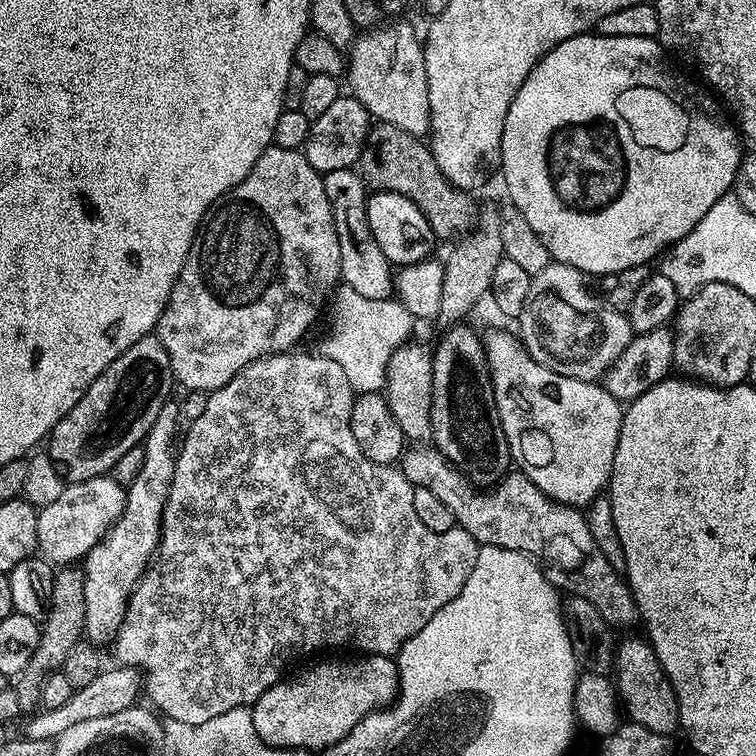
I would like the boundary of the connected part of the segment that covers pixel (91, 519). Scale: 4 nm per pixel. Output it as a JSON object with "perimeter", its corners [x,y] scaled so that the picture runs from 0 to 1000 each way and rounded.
{"perimeter":[[[147,628],[126,630],[102,640],[91,639],[81,656],[66,669],[52,673],[50,712],[52,734],[70,749],[95,749],[110,742],[126,720],[148,700],[148,693],[164,673],[165,642],[148,634]]]}

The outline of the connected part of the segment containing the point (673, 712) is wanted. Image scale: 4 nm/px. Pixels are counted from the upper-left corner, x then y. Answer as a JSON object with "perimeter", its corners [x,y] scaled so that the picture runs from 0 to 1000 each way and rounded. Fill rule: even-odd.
{"perimeter":[[[836,841],[815,852],[812,903],[824,940],[835,956],[854,960],[854,966],[865,966],[880,976],[888,975],[888,968],[899,963],[899,940],[889,905],[856,845],[847,843],[845,847]]]}

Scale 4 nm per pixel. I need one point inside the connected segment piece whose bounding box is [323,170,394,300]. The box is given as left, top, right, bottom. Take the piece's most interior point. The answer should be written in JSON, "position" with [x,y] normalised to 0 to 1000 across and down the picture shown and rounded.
{"position":[481,354]}

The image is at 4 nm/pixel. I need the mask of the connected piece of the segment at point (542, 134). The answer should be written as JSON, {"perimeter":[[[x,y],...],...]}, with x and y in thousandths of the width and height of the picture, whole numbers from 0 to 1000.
{"perimeter":[[[769,45],[729,63],[704,89],[685,124],[680,124],[680,135],[675,135],[675,146],[669,151],[669,167],[664,172],[660,226],[667,228],[667,243],[672,247],[671,263],[690,283],[690,288],[701,294],[706,310],[717,315],[731,345],[751,349],[774,362],[784,360],[784,366],[788,368],[800,365],[804,360],[856,351],[856,344],[865,343],[868,337],[869,343],[880,329],[913,310],[913,304],[923,299],[929,283],[934,283],[934,278],[939,278],[939,272],[944,272],[952,259],[964,258],[966,250],[972,245],[974,226],[978,225],[981,210],[980,181],[975,171],[952,155],[946,135],[929,118],[903,106],[884,86],[882,77],[885,78],[880,65],[874,63],[872,52],[860,48],[812,50],[792,45]]]}

